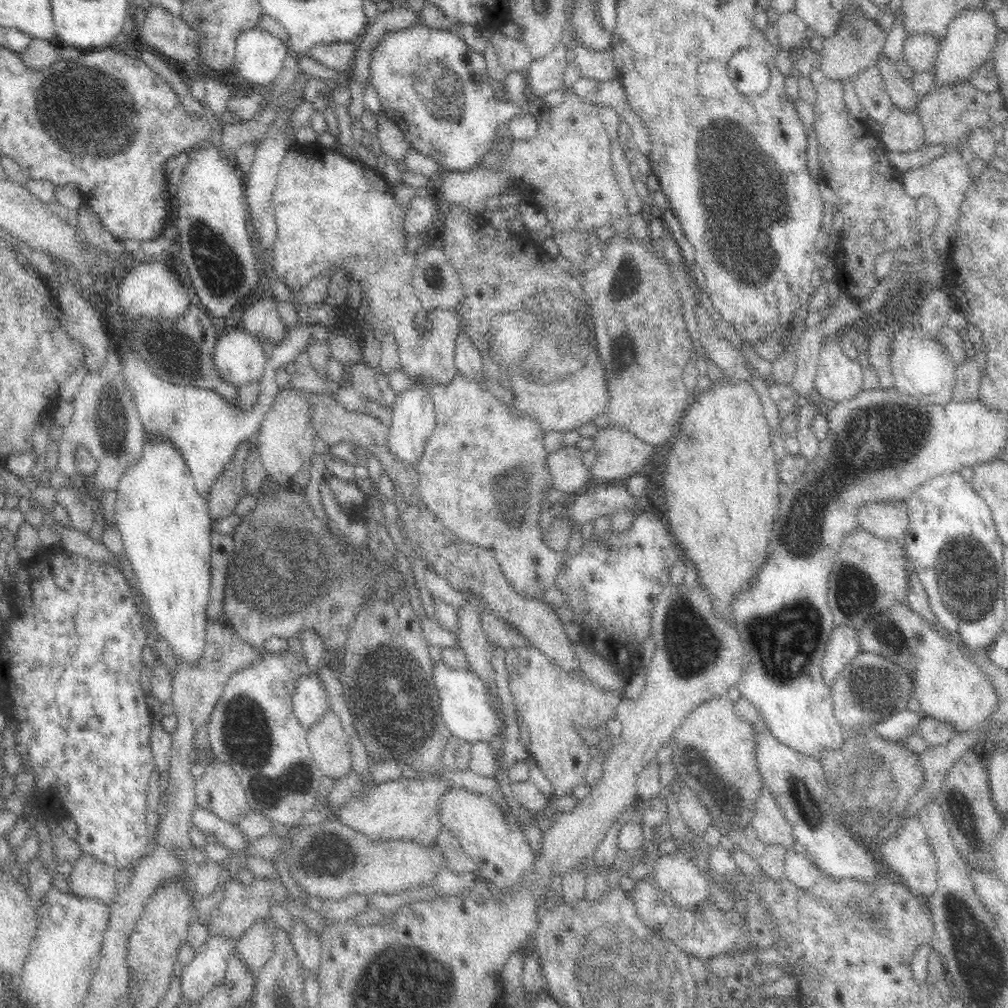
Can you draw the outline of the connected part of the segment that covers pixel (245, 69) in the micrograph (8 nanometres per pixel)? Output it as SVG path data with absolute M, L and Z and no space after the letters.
M256 26L244 29L235 39L235 54L232 66L238 68L238 74L242 78L246 78L246 82L254 82L254 84L268 84L276 80L288 54L280 38L266 29Z

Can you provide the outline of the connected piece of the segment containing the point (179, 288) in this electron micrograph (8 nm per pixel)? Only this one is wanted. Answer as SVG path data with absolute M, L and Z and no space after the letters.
M167 256L154 259L153 261L143 260L133 267L130 266L130 272L120 284L119 291L120 310L123 310L123 314L125 316L142 316L147 319L147 322L160 320L160 318L180 318L180 316L184 316L188 312L188 308L190 308L194 298L194 288L187 286L186 282L168 265Z

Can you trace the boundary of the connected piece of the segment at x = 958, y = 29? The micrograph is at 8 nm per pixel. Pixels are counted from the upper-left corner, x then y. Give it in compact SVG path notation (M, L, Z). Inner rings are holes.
M984 5L966 8L960 12L958 17L949 24L947 33L942 38L938 59L934 62L936 86L968 80L969 76L972 76L972 73L988 60L990 52L997 44L998 32L995 14Z

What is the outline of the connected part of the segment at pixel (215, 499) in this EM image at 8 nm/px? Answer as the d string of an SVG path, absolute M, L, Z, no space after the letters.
M247 441L236 448L230 464L206 496L212 526L235 514L240 500L247 494L243 484L243 468L248 449Z

